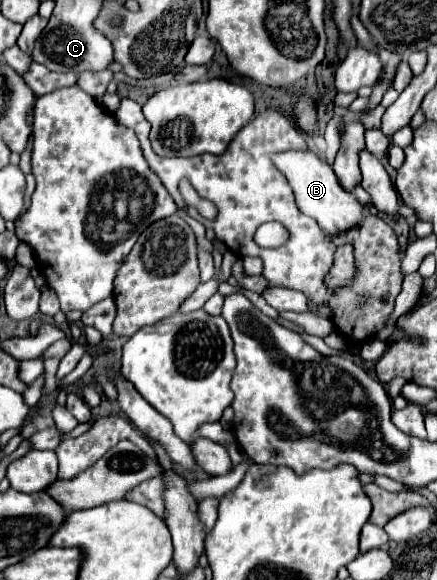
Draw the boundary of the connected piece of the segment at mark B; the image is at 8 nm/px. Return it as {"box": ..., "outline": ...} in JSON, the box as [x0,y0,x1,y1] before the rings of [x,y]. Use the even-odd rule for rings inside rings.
{"box":[271,151,365,237],"outline":[[[283,151],[283,153],[275,153],[271,159],[275,167],[287,177],[301,213],[313,217],[323,231],[337,237],[341,233],[359,229],[363,225],[365,219],[363,205],[357,201],[353,193],[341,187],[333,169],[323,159],[319,159],[313,151]]]}

